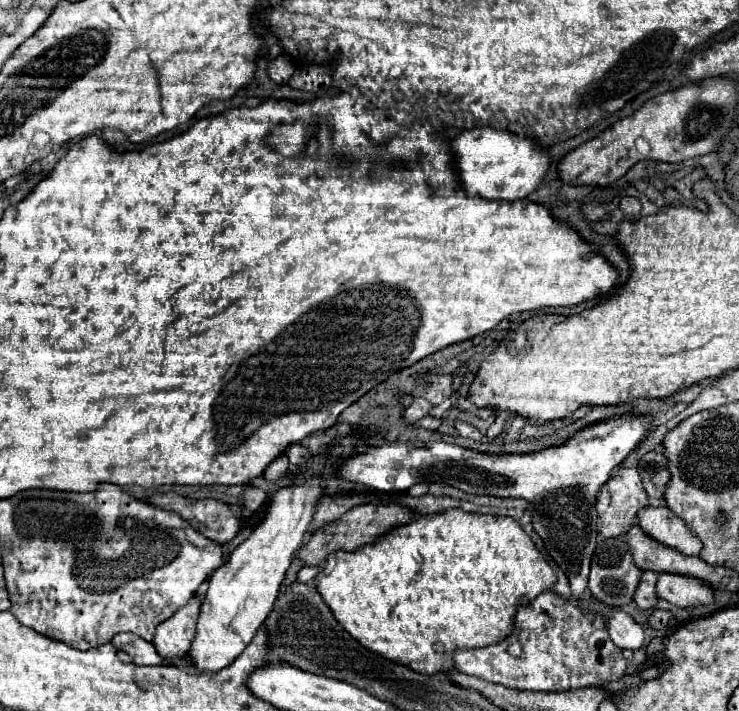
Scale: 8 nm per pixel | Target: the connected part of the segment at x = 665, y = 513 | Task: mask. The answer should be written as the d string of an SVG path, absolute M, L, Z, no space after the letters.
M647 506L639 514L639 526L657 542L679 550L685 556L699 556L703 542L693 536L693 532L685 526L685 520L675 516L667 506Z

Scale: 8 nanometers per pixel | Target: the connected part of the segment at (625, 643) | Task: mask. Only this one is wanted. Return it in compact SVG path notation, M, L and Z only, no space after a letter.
M621 610L615 612L601 612L605 616L605 626L609 630L609 638L613 640L613 644L621 650L641 650L645 646L645 634L643 628L639 624L635 624L635 620Z

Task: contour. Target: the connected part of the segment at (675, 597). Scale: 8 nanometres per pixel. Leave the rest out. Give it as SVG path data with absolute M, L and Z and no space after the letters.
M659 574L657 594L659 598L665 598L679 608L707 606L715 602L713 590L709 586L703 586L699 584L699 580L685 578L679 574Z

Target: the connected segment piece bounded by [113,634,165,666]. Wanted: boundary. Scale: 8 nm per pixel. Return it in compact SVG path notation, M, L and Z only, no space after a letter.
M117 634L113 638L113 644L117 646L117 650L123 650L131 656L131 660L139 666L161 666L165 664L165 660L155 654L155 646L151 642L145 642L141 636L137 634Z

